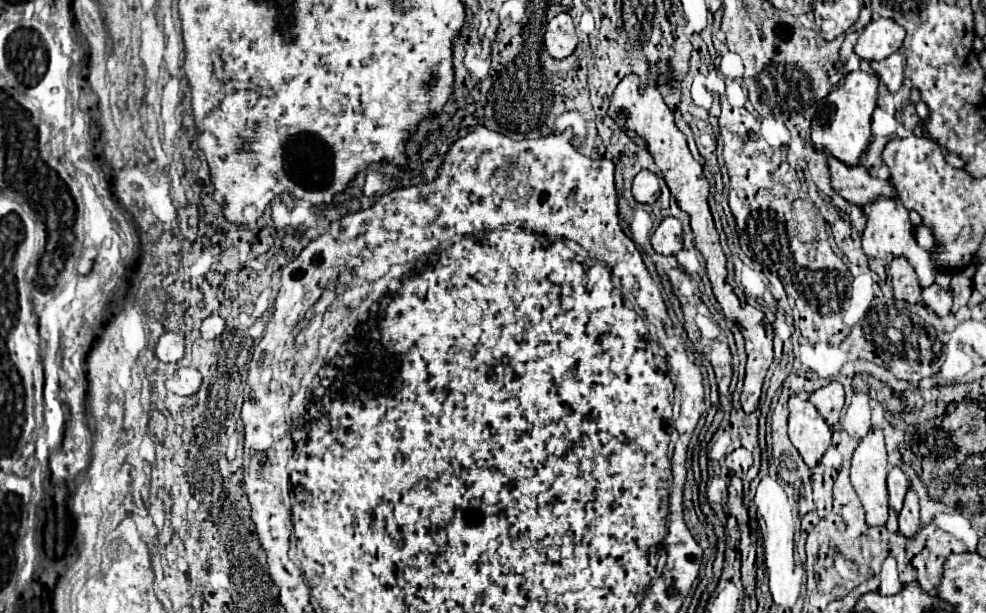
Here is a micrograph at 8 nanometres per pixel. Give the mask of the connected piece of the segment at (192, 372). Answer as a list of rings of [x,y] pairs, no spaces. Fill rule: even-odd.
[[[179,368],[165,382],[165,388],[179,396],[191,396],[199,390],[199,386],[201,386],[201,374],[195,368]]]

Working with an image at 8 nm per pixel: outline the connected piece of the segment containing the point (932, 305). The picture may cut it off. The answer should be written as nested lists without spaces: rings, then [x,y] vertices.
[[[931,284],[923,290],[923,302],[937,316],[947,316],[951,310],[951,294],[937,284]]]

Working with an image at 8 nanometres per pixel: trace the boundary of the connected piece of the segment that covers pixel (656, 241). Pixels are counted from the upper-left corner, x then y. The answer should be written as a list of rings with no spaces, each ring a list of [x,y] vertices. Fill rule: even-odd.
[[[677,218],[661,220],[661,224],[655,228],[655,232],[651,236],[651,244],[657,254],[663,254],[663,256],[677,254],[683,248],[681,222]]]

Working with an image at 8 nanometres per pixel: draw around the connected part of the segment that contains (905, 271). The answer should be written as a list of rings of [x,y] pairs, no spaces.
[[[903,256],[895,258],[889,264],[889,274],[893,278],[893,290],[897,300],[905,300],[909,304],[915,304],[921,300],[921,286],[917,282],[915,270]]]

